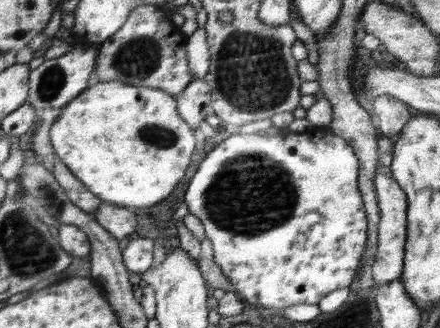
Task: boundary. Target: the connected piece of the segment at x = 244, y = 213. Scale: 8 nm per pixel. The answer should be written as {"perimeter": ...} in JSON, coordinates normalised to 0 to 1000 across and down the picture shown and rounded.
{"perimeter":[[[750,399],[677,402],[677,412],[648,405],[645,412],[523,412],[518,424],[502,430],[495,448],[484,451],[450,506],[448,524],[432,546],[427,582],[423,582],[423,625],[430,649],[455,668],[466,698],[473,735],[484,744],[484,784],[502,811],[502,823],[516,838],[530,869],[530,887],[575,933],[593,930],[600,939],[630,939],[650,945],[664,930],[700,924],[720,930],[730,909],[748,893],[793,875],[802,866],[818,814],[818,784],[832,753],[832,716],[836,716],[836,674],[823,631],[823,601],[814,582],[814,527],[809,527],[809,473],[805,457],[780,418],[755,418]]]}

